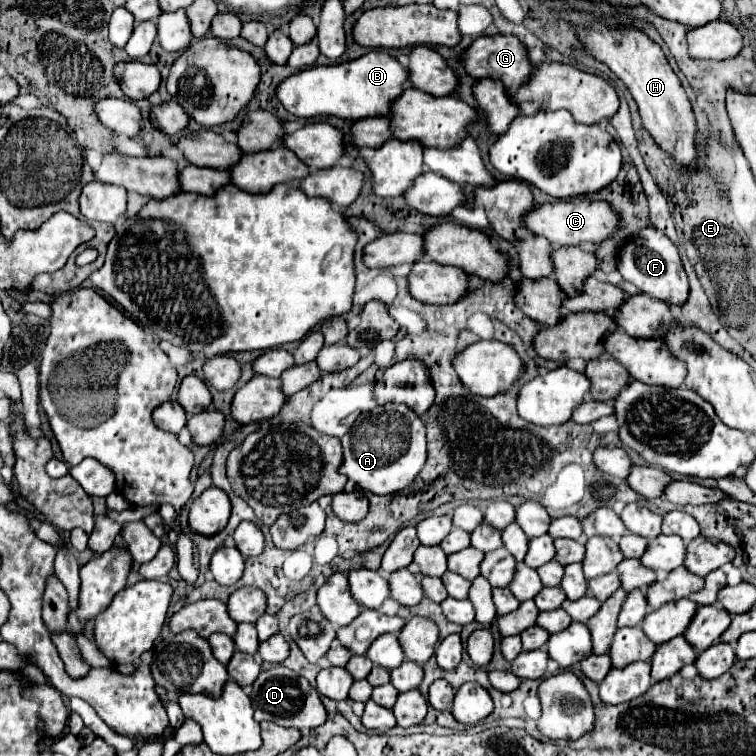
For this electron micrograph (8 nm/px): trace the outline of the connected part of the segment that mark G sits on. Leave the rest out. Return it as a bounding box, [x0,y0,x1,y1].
[462,35,534,93]

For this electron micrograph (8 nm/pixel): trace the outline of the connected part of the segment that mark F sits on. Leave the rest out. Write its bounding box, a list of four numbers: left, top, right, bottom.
[618,227,690,305]

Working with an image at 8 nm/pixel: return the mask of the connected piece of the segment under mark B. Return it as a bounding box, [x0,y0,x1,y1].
[278,51,410,119]

